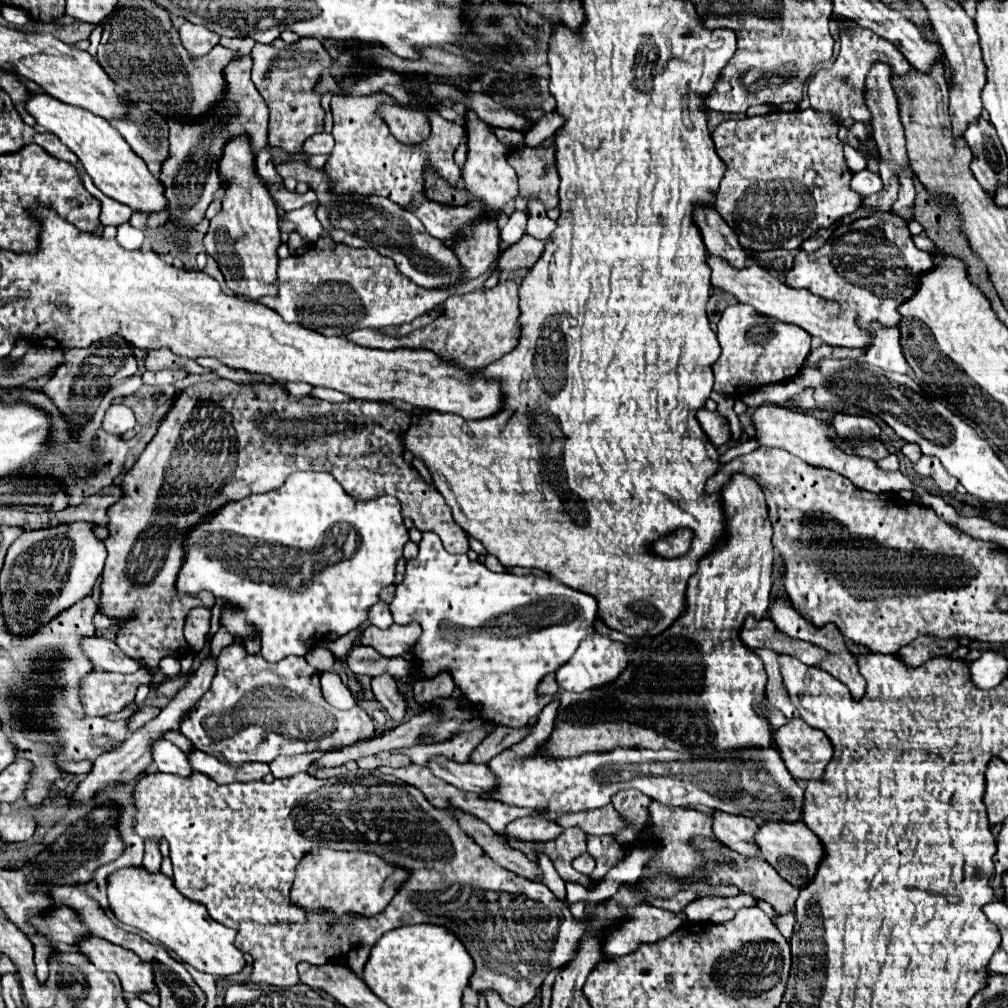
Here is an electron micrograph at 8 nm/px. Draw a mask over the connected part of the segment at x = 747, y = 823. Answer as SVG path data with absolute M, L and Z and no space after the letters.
M718 811L714 815L714 827L712 829L714 829L714 835L718 837L718 841L722 841L732 851L736 851L744 857L756 857L758 855L756 843L754 843L754 835L758 831L758 825L752 819Z

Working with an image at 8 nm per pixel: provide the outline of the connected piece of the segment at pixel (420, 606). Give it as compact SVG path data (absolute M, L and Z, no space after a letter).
M422 533L418 547L418 555L406 561L404 581L396 587L394 599L388 605L394 623L418 621L422 627L422 635L410 651L420 665L410 671L410 677L432 679L438 673L448 671L460 697L478 711L482 721L494 721L494 725L512 729L534 723L542 707L553 701L552 695L538 695L538 683L544 675L562 667L574 655L580 641L588 633L594 633L592 625L598 617L596 599L574 591L556 579L494 573L480 561L470 561L466 555L450 555L436 533Z

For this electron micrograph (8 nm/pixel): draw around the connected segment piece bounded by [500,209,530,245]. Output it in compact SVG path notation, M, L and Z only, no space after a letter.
M514 211L512 215L510 215L510 219L506 221L506 225L502 227L502 231L500 231L500 237L502 237L502 241L506 241L508 245L514 245L524 233L526 233L526 221L528 221L528 211Z

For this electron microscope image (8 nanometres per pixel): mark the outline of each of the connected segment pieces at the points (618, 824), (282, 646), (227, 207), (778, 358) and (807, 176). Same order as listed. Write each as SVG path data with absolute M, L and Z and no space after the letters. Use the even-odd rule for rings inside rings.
M612 805L592 809L592 811L580 811L572 815L562 815L558 819L562 827L580 827L584 833L592 835L616 835L620 833L628 823L616 813Z
M292 473L280 489L272 489L268 493L258 493L258 495L248 495L244 497L242 501L234 501L234 503L228 503L224 505L220 511L216 511L212 517L208 517L204 523L200 523L194 531L190 531L190 537L188 537L188 543L184 543L184 549L186 549L186 561L184 561L184 567L180 569L180 575L178 575L178 591L182 593L198 593L202 589L208 589L212 591L216 597L220 599L226 599L228 605L224 607L224 613L222 613L222 625L232 633L232 635L240 635L240 637L248 637L252 635L254 627L260 629L260 637L262 637L262 655L266 661L270 663L276 663L288 655L306 655L310 645L314 641L320 641L324 639L330 631L336 631L338 635L346 635L354 629L358 629L366 619L368 619L368 611L374 603L378 603L378 593L392 585L394 581L394 565L398 561L398 557L402 555L402 547L408 543L408 529L404 527L404 521L402 521L402 515L400 515L400 501L396 497L390 497L390 495L382 495L378 499L372 499L372 501L354 501L350 499L344 489L336 483L336 479L332 479L332 475L328 473ZM298 517L312 517L312 519L304 519L304 531L300 529L300 541L296 541L296 537L292 537L292 533L296 533L296 519ZM332 557L348 557L348 559L342 559L338 563L332 563L330 559Z
M236 137L226 145L220 171L230 181L230 185L224 191L222 211L210 219L210 229L204 235L206 253L210 253L220 265L220 271L224 273L226 285L232 293L244 297L246 301L260 301L266 295L276 295L276 251L282 243L278 213L272 197L256 175L248 137Z
M734 305L722 313L718 323L718 343L722 353L712 365L714 391L742 397L754 387L792 379L810 353L810 335L790 323L756 313L750 305Z
M812 107L804 111L770 111L758 117L728 119L714 129L712 141L718 157L726 165L726 173L716 191L714 207L722 215L722 219L734 229L740 245L746 251L760 253L772 251L776 247L798 249L800 243L814 235L818 229L830 227L840 217L850 215L860 207L862 197L850 187L852 171L846 165L842 141L838 139L838 129L838 115L822 113Z

